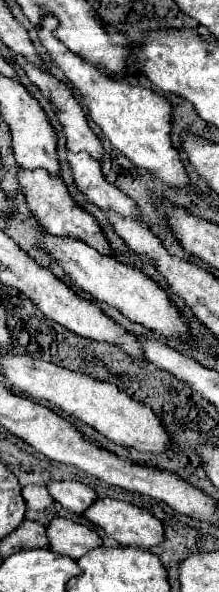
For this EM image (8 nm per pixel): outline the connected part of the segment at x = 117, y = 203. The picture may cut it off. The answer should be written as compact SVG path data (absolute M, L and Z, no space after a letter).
M67 149L67 163L71 167L73 173L73 181L75 187L83 193L83 197L97 205L99 209L111 209L121 213L123 217L137 217L137 209L135 203L123 195L117 187L113 187L111 183L105 181L99 163L85 151L81 153L71 153Z

